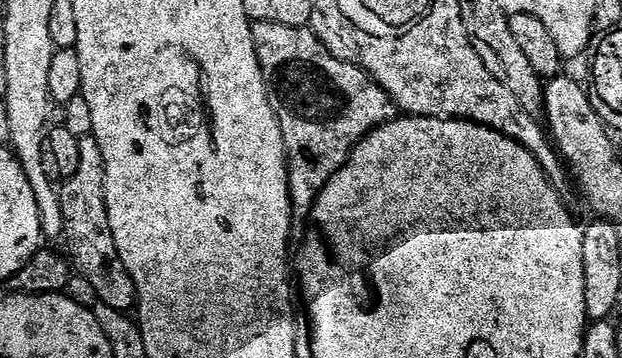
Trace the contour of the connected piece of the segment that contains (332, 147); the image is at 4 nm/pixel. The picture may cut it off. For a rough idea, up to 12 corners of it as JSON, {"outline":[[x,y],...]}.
{"outline":[[252,21],[306,223],[355,145],[397,116],[307,26]]}

